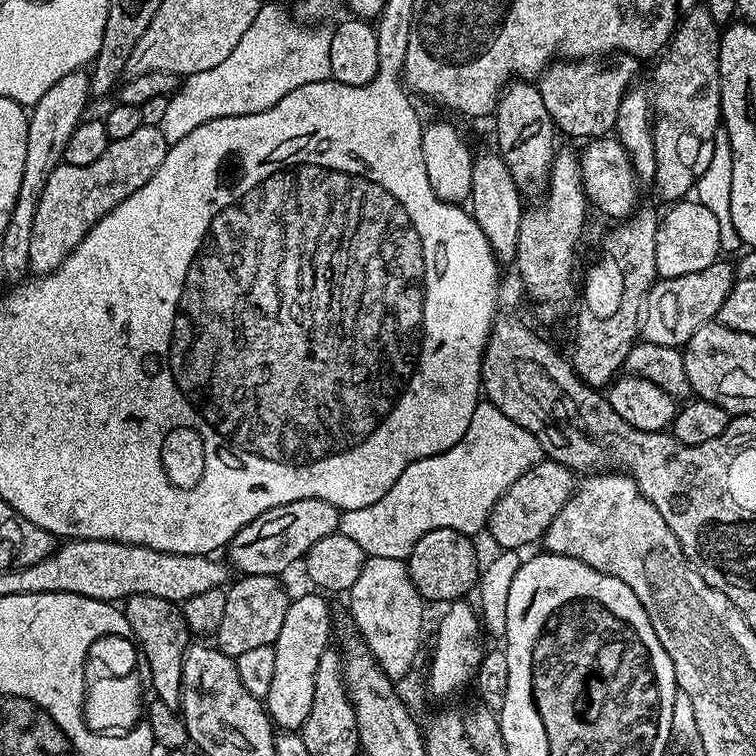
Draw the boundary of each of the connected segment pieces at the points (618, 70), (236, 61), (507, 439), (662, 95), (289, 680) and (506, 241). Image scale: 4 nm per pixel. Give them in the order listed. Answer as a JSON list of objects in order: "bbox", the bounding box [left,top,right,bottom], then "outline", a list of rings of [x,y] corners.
[{"bbox":[538,52,641,142],"outline":[[[617,52],[607,58],[589,58],[586,60],[557,60],[548,65],[538,77],[538,87],[542,94],[542,102],[546,102],[546,110],[550,110],[550,118],[557,129],[568,136],[581,136],[587,142],[597,136],[609,135],[616,127],[618,106],[622,106],[622,98],[633,87],[636,71],[641,61],[625,52]]]},{"bbox":[158,3,332,146],"outline":[[[265,3],[258,10],[254,22],[250,22],[246,34],[230,50],[230,55],[218,66],[202,70],[187,77],[179,88],[168,97],[166,114],[158,127],[171,146],[176,144],[190,130],[198,130],[214,118],[230,118],[258,114],[270,110],[290,90],[298,86],[310,86],[310,82],[322,82],[331,77],[330,38],[332,28],[307,28],[295,24],[276,4]]]},{"bbox":[338,402,541,561],"outline":[[[481,402],[470,418],[470,426],[466,426],[466,434],[450,450],[413,460],[406,470],[398,472],[398,482],[378,502],[358,510],[341,511],[338,531],[358,542],[369,557],[402,561],[407,561],[418,538],[430,534],[430,530],[458,530],[463,536],[479,537],[498,498],[541,458],[540,447],[530,430],[522,430],[502,410]]]},{"bbox":[650,6,722,202],"outline":[[[698,6],[679,17],[668,47],[655,61],[650,87],[656,163],[654,189],[667,202],[679,202],[695,189],[714,154],[716,134],[722,128],[718,78],[721,31],[721,25],[710,18],[708,9]]]},{"bbox":[266,590,332,730],"outline":[[[312,590],[297,600],[289,599],[282,630],[272,645],[274,678],[270,681],[266,707],[277,729],[299,730],[314,706],[314,674],[318,674],[318,662],[330,647],[328,639],[332,636],[332,608],[323,599],[327,600]]]},{"bbox":[467,151,526,266],"outline":[[[477,151],[472,157],[472,165],[474,166],[474,179],[470,182],[470,194],[467,199],[472,220],[478,222],[478,230],[486,234],[486,242],[490,242],[490,250],[496,255],[497,261],[504,266],[511,265],[516,258],[518,226],[522,222],[526,207],[522,193],[518,190],[510,169],[500,157],[499,152]]]}]

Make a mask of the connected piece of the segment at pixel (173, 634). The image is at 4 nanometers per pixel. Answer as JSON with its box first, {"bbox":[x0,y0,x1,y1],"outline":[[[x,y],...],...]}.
{"bbox":[122,596,190,706],"outline":[[[129,596],[123,601],[122,611],[126,622],[130,622],[131,637],[142,653],[142,660],[148,663],[148,676],[152,679],[155,695],[164,703],[173,706],[180,702],[180,679],[184,654],[190,643],[190,633],[184,613],[173,601],[154,598],[153,596]]]}

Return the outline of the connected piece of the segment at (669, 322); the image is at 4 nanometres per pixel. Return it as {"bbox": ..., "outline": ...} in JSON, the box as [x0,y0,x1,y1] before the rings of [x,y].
{"bbox":[639,258,733,349],"outline":[[[718,258],[706,270],[694,270],[694,274],[682,274],[682,278],[657,279],[648,291],[646,315],[639,321],[639,335],[658,346],[683,349],[694,330],[713,323],[732,289],[733,265],[724,260],[727,259]]]}

